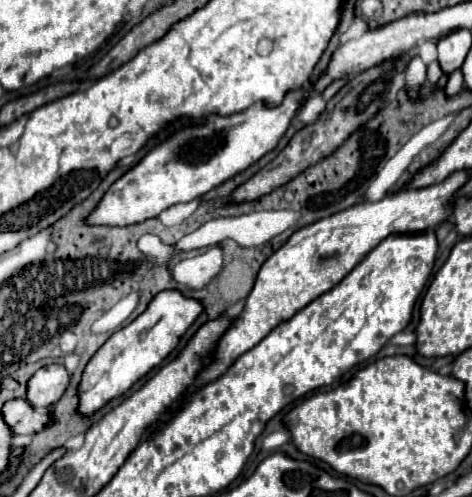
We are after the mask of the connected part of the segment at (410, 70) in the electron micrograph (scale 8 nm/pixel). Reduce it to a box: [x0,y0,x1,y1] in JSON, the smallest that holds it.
[405,56,425,98]

